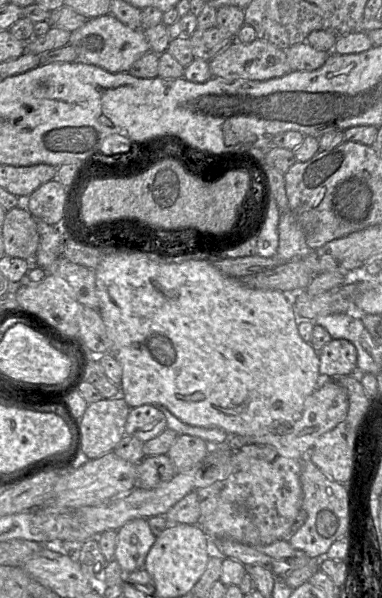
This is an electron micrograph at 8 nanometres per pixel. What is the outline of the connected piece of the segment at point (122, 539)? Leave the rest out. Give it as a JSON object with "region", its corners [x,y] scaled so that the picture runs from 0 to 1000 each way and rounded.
{"region":[[[377,866],[343,870],[306,888],[301,936],[327,962],[377,952],[382,930],[408,900]]]}

